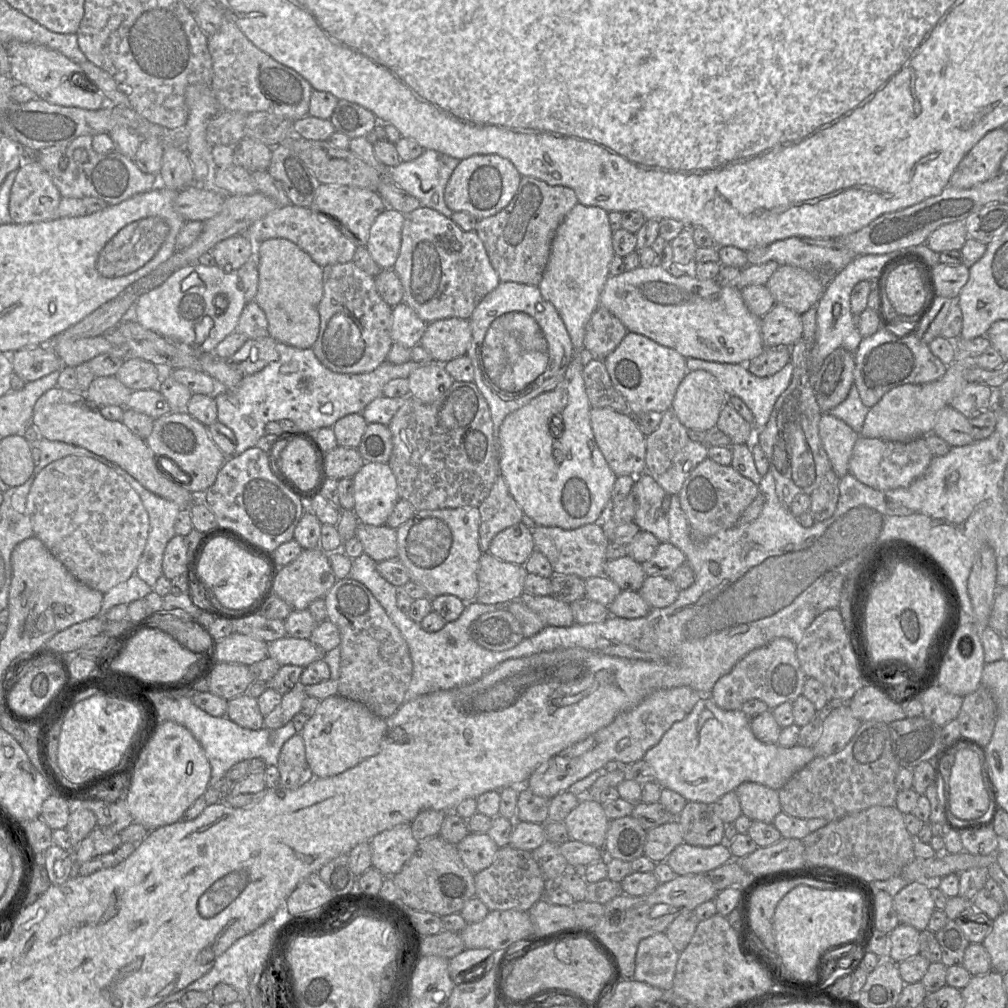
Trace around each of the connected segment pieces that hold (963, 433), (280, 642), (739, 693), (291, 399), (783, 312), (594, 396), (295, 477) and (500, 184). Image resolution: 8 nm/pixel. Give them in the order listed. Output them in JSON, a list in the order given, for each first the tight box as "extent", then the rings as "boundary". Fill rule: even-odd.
[{"extent":[932,406,974,447],"boundary":[[[945,406],[940,410],[932,433],[951,447],[965,446],[974,442],[969,419],[951,406]]]},{"extent":[267,636,324,668],"boundary":[[[285,636],[267,643],[268,657],[282,665],[295,665],[303,668],[309,664],[324,659],[324,654],[310,639],[300,639]]]},{"extent":[709,637,806,710],"boundary":[[[780,637],[741,658],[729,673],[718,679],[709,696],[723,710],[740,710],[750,699],[759,699],[772,710],[784,702],[792,703],[802,695],[806,679],[797,658],[796,644]]]},{"extent":[212,342,418,456],"boundary":[[[277,342],[276,350],[279,354],[278,360],[245,376],[233,389],[218,388],[218,392],[212,395],[216,400],[217,421],[230,428],[236,437],[233,456],[239,456],[247,449],[255,447],[265,435],[265,426],[269,422],[288,419],[299,429],[313,433],[321,428],[332,428],[342,417],[363,412],[371,401],[382,396],[389,381],[408,378],[418,368],[413,360],[402,364],[385,361],[367,373],[336,373],[318,360],[312,348],[300,349]],[[326,403],[332,405],[330,415],[320,411],[320,407]]]},{"extent":[761,304,802,348],"boundary":[[[775,304],[761,318],[761,337],[765,348],[778,345],[791,347],[802,339],[802,334],[800,315],[783,305]]]},{"extent":[583,358,629,413],"boundary":[[[592,358],[583,368],[585,390],[592,408],[611,408],[621,413],[629,413],[625,398],[615,389],[603,359]]]},{"extent":[278,438,318,489],"boundary":[[[291,438],[284,442],[287,445],[278,458],[280,471],[301,489],[312,488],[318,477],[313,449],[300,438]]]},{"extent":[444,154,521,220],"boundary":[[[477,154],[460,160],[444,190],[444,199],[453,212],[464,211],[478,220],[495,215],[515,195],[521,174],[511,161],[496,154]]]}]

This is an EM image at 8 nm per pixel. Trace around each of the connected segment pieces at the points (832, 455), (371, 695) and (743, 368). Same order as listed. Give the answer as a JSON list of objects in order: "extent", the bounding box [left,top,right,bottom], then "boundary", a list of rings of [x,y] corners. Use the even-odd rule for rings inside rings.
[{"extent":[818,413,859,479],"boundary":[[[830,413],[822,414],[818,429],[833,471],[839,479],[846,476],[849,473],[849,460],[859,434]]]},{"extent":[324,580,413,719],"boundary":[[[337,580],[324,600],[327,619],[338,628],[341,636],[338,695],[364,704],[383,719],[390,718],[403,704],[413,674],[412,659],[405,639],[371,591],[357,580]]]},{"extent":[686,358,793,432],"boundary":[[[686,358],[686,367],[688,371],[705,370],[709,372],[717,379],[728,397],[739,397],[754,416],[755,432],[767,424],[775,402],[788,388],[793,375],[793,365],[790,362],[780,371],[768,377],[757,377],[753,375],[748,371],[746,364],[719,363],[697,358]]]}]

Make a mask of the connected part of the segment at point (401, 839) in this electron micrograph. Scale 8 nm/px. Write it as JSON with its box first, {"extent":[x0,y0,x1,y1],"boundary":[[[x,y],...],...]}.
{"extent":[369,824,419,877],"boundary":[[[399,824],[377,834],[369,843],[372,867],[384,877],[392,877],[413,856],[419,842],[413,837],[410,824]]]}

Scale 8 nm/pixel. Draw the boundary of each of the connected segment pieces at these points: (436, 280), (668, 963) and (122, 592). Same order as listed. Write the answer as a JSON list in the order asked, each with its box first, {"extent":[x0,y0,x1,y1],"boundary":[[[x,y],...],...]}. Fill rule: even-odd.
[{"extent":[392,206,500,323],"boundary":[[[421,206],[405,215],[401,247],[392,269],[403,286],[402,302],[426,323],[446,318],[469,319],[479,302],[500,283],[476,231],[464,231],[452,219]]]},{"extent":[631,932,679,990],"boundary":[[[665,932],[644,938],[638,944],[631,979],[663,990],[672,989],[679,955]]]},{"extent":[93,574,152,618],"boundary":[[[133,574],[126,581],[114,586],[104,593],[101,609],[93,618],[105,618],[106,613],[115,605],[129,604],[132,601],[144,598],[152,591],[146,582],[138,575]]]}]

